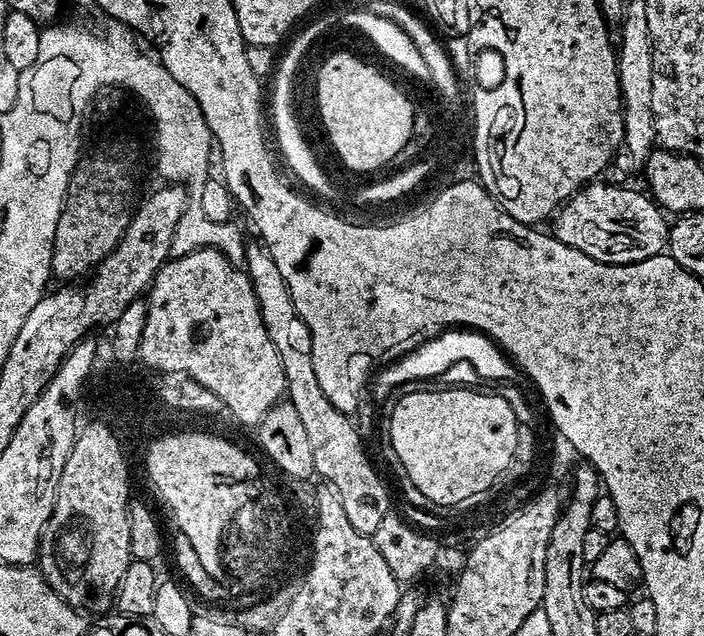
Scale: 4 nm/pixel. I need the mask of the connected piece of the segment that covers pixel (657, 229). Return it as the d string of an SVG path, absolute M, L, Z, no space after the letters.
M600 183L584 185L556 209L551 235L603 264L633 264L661 255L668 247L670 224L660 205L643 191Z

